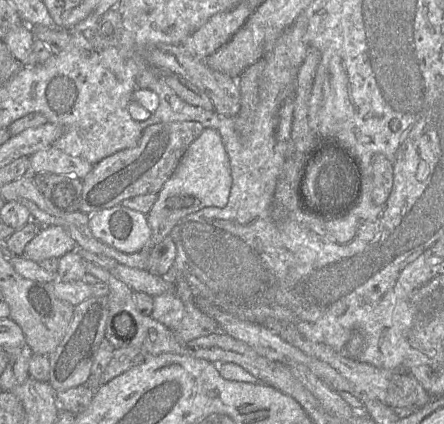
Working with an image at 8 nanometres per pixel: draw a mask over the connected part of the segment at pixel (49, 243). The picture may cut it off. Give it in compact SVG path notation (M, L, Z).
M42 226L26 245L24 256L36 263L48 258L60 258L76 249L76 242L61 226Z

